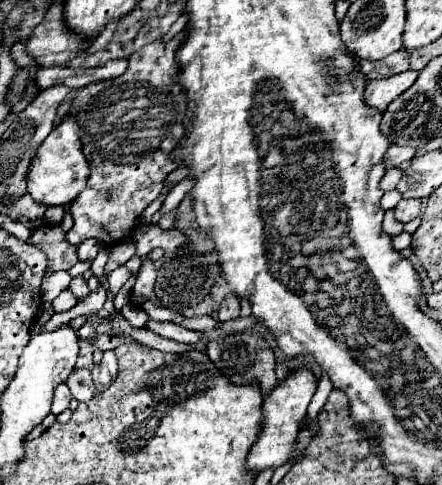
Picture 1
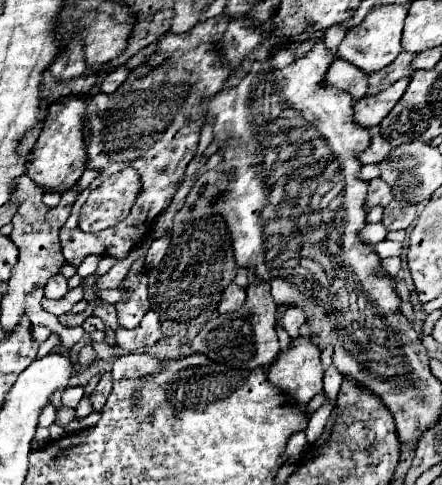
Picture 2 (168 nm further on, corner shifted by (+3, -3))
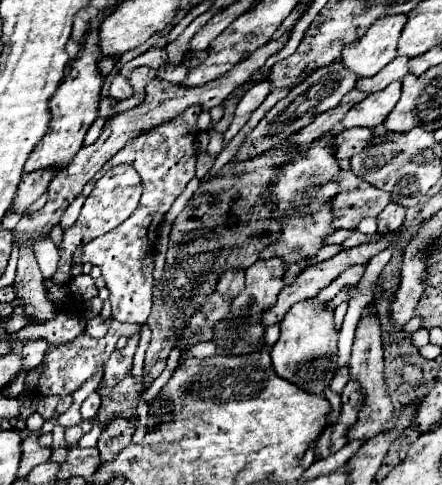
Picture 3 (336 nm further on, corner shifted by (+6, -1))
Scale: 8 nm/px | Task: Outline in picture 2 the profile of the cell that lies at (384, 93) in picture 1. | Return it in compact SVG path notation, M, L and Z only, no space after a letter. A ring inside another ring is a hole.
M401 78L391 88L357 100L355 102L355 122L367 128L377 126L389 114L389 110L397 104L397 100L405 94L407 86L409 86L409 78Z

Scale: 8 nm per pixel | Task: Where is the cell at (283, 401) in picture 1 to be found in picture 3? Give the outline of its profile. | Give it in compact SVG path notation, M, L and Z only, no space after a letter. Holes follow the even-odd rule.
M312 298L296 302L296 306L292 306L280 322L280 338L270 352L272 366L280 378L290 380L310 394L320 394L330 386L330 380L336 374L336 344L338 328L334 324L334 308L328 308L328 302Z

